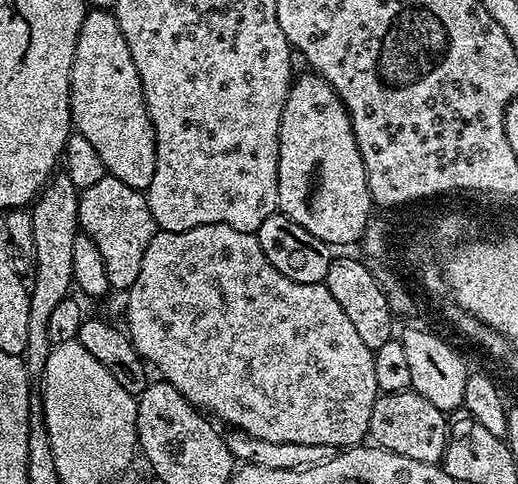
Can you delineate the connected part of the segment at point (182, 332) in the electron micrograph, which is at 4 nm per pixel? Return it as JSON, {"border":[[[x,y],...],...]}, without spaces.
{"border":[[[225,223],[198,225],[194,229],[186,229],[185,231],[157,230],[156,236],[150,241],[150,245],[146,245],[146,253],[142,253],[142,269],[138,269],[138,278],[134,281],[134,285],[128,288],[126,298],[128,298],[128,324],[126,324],[126,330],[129,339],[131,339],[134,345],[134,349],[138,352],[141,359],[151,364],[153,368],[156,366],[160,370],[159,378],[163,382],[174,385],[174,389],[178,389],[178,393],[182,393],[182,397],[186,397],[186,401],[201,412],[207,413],[217,420],[220,418],[222,422],[228,423],[224,425],[227,425],[229,428],[250,433],[250,437],[260,437],[262,441],[294,441],[294,445],[326,445],[333,449],[347,449],[363,444],[369,438],[370,413],[374,409],[374,401],[378,394],[378,381],[374,377],[373,351],[365,345],[362,337],[358,337],[350,317],[346,317],[346,312],[343,311],[342,305],[338,305],[338,301],[334,301],[334,293],[330,293],[328,286],[324,283],[299,283],[298,281],[290,281],[290,277],[282,277],[282,273],[278,273],[278,269],[274,269],[274,265],[270,265],[270,261],[266,261],[266,253],[262,253],[262,245],[258,245],[253,232],[239,231]]]}

